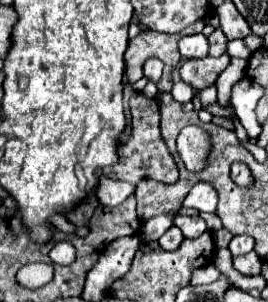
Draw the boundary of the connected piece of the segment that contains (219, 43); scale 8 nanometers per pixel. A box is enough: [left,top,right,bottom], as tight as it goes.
[209,29,227,57]

